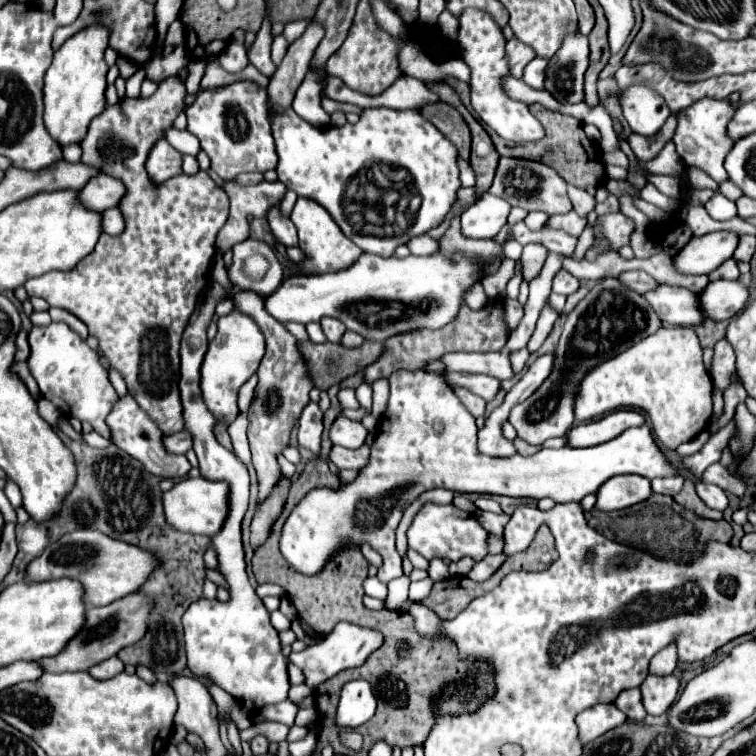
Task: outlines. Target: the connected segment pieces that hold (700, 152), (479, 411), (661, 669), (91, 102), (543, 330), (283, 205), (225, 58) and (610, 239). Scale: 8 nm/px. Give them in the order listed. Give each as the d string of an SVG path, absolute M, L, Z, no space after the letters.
M700 99L700 103L694 103L692 107L678 113L680 119L678 119L674 143L676 143L682 163L686 163L688 167L702 169L716 183L728 181L728 173L724 169L724 157L734 147L732 139L728 139L728 123L732 121L734 113L736 113L736 109L732 105L732 101L728 101L728 99L724 99L724 101Z
M454 387L454 393L456 393L456 397L466 405L466 409L468 409L474 417L482 417L482 415L486 413L486 401L484 401L482 397L478 397L478 395L462 389L462 387Z
M666 647L650 661L650 673L654 673L654 675L670 675L676 669L676 663L678 663L676 647Z
M96 23L84 27L72 35L54 53L54 61L44 77L44 125L54 141L60 145L80 143L88 131L88 123L100 115L106 107L106 73L108 65L104 61L104 51L108 47L108 27Z
M550 301L544 305L544 309L542 309L542 313L540 313L540 319L538 319L538 325L536 325L536 331L534 331L534 335L532 335L532 339L528 341L528 345L526 345L526 349L530 351L530 353L536 353L538 349L540 349L540 345L544 343L544 339L548 337L548 333L552 331L552 327L554 327L554 323L556 323L556 319L558 319L558 313L556 313L556 309L550 305Z
M288 190L285 194L283 200L280 203L281 213L284 216L290 215L293 207L297 201L298 195L292 191Z
M230 43L220 55L218 55L218 61L220 65L230 71L230 73L238 73L242 71L246 65L248 65L248 55L246 55L246 49L238 43Z
M608 213L608 215L604 215L604 227L598 217L596 223L592 225L592 229L594 229L594 245L600 243L600 231L604 231L604 241L606 241L604 251L618 251L620 247L630 245L630 237L632 237L636 225L632 219L628 219L622 213Z

